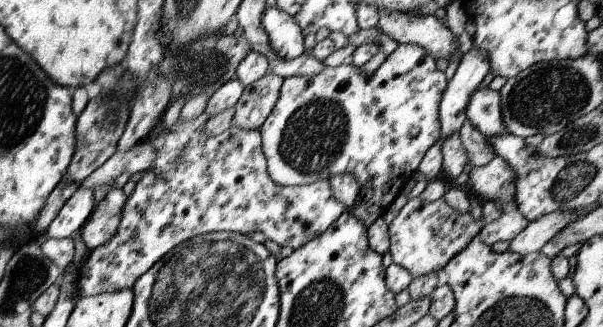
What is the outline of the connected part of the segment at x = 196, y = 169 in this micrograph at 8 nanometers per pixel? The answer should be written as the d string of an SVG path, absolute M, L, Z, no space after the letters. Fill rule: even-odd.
M203 112L192 122L178 118L168 129L164 129L161 122L150 132L149 143L156 149L156 159L142 179L136 182L134 192L128 197L116 235L106 245L100 245L86 254L78 271L76 287L79 298L132 288L166 253L206 233L225 234L230 231L231 235L240 233L247 236L260 231L265 239L295 250L322 235L345 212L346 207L332 195L329 179L294 187L276 185L267 172L260 129L248 131L230 126L222 134L208 137L204 133L206 122L206 113Z

